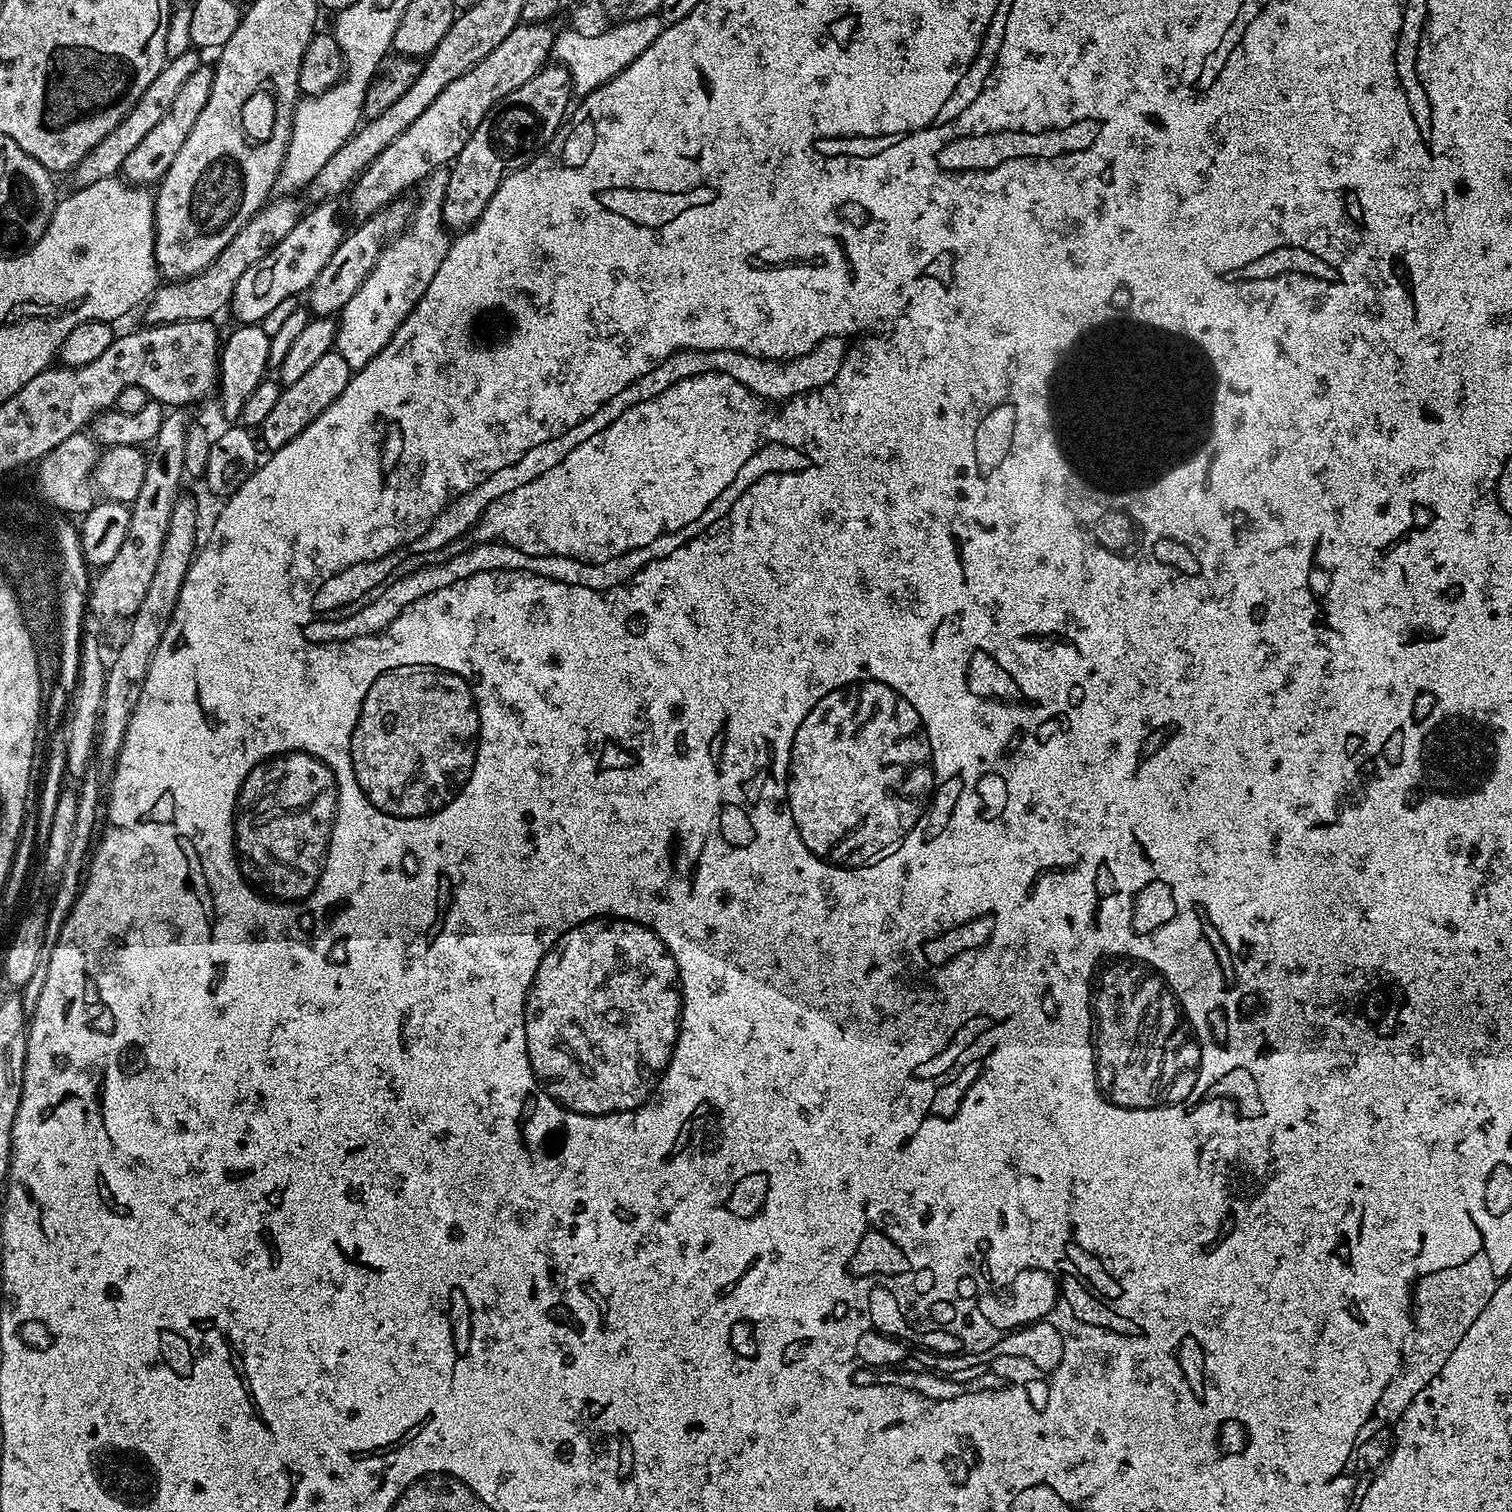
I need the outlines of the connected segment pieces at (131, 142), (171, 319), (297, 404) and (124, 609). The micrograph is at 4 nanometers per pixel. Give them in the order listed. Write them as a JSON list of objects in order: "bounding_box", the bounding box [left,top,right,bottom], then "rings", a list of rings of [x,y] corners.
[{"bounding_box":[74,50,202,188],"rings":[[[189,50],[178,54],[178,58],[165,63],[158,78],[154,78],[154,82],[150,82],[150,86],[146,86],[142,98],[133,106],[130,114],[126,114],[126,118],[122,118],[122,122],[118,122],[118,126],[114,126],[114,130],[110,130],[110,134],[106,138],[102,138],[102,142],[98,142],[98,146],[94,146],[94,150],[90,150],[90,154],[86,154],[86,158],[82,158],[82,162],[76,164],[74,169],[76,188],[94,186],[94,182],[102,182],[102,178],[116,176],[123,169],[126,158],[134,151],[134,146],[138,146],[138,142],[142,142],[142,138],[146,138],[146,134],[152,127],[158,126],[158,122],[162,122],[162,117],[165,116],[166,110],[170,110],[174,97],[178,95],[178,90],[182,90],[182,82],[186,82],[186,78],[190,78],[190,74],[194,74],[194,70],[202,67],[200,56],[199,51]]]},{"bounding_box":[143,194,302,326],"rings":[[[288,194],[279,198],[281,200],[273,199],[267,207],[251,216],[246,226],[238,230],[238,234],[234,234],[230,246],[226,246],[226,250],[222,250],[222,254],[214,258],[209,268],[184,280],[161,283],[143,309],[144,316],[148,319],[145,321],[155,326],[187,320],[212,320],[223,308],[225,311],[231,305],[234,286],[238,286],[238,278],[242,278],[242,274],[246,274],[246,270],[250,270],[250,266],[261,260],[275,244],[282,242],[282,238],[286,238],[286,234],[294,230],[294,226],[301,218],[302,207],[300,208],[298,201],[292,200],[296,198]]]},{"bounding_box":[258,350,353,450],"rings":[[[335,350],[322,354],[322,358],[318,358],[318,362],[314,362],[314,366],[310,366],[310,370],[298,378],[298,382],[287,385],[281,391],[274,410],[270,410],[266,422],[258,430],[263,447],[265,444],[268,450],[275,450],[298,438],[298,434],[302,434],[302,430],[306,430],[306,426],[310,426],[310,422],[314,422],[314,418],[318,418],[318,414],[322,414],[322,410],[326,410],[326,406],[330,406],[330,402],[334,402],[334,398],[346,390],[346,382],[350,382],[353,371],[346,366],[346,358]]]},{"bounding_box":[88,409,190,620],"rings":[[[171,409],[163,420],[156,439],[153,440],[149,454],[146,475],[138,498],[130,505],[131,520],[126,541],[118,550],[113,561],[102,568],[93,579],[89,590],[88,608],[102,620],[116,618],[129,619],[141,606],[146,593],[157,572],[158,559],[161,558],[162,546],[168,537],[169,522],[173,508],[180,499],[182,478],[185,479],[185,432],[190,423],[187,409]]]}]

